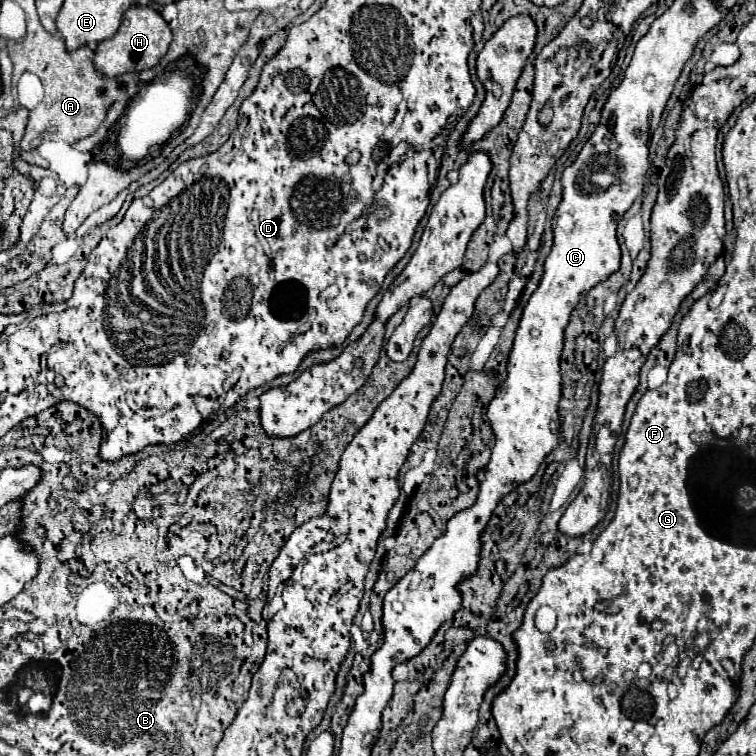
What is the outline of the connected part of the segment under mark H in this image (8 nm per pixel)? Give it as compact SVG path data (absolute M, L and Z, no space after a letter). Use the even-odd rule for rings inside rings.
M134 4L124 12L118 32L112 38L98 44L94 66L98 72L102 72L108 78L116 78L126 72L140 72L146 68L154 68L160 62L160 58L166 54L170 42L172 42L172 32L166 20L150 6Z

